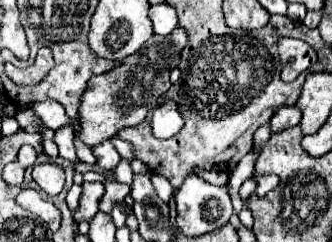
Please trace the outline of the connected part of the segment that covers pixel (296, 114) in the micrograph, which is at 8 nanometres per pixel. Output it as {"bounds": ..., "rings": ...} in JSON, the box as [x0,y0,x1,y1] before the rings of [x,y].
{"bounds":[270,105,300,133],"rings":[[[282,105],[274,117],[270,119],[270,127],[272,127],[272,133],[278,133],[278,131],[284,131],[288,127],[294,127],[300,123],[300,109],[296,105]]]}

